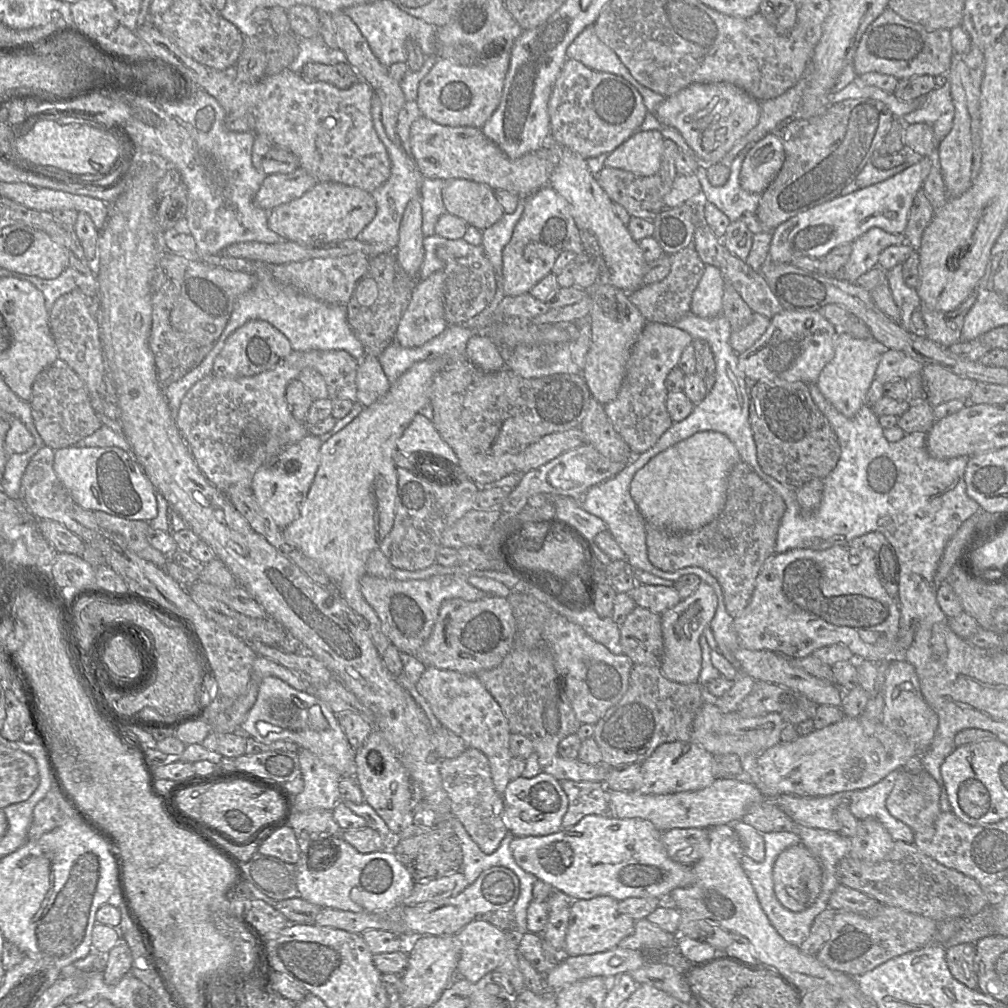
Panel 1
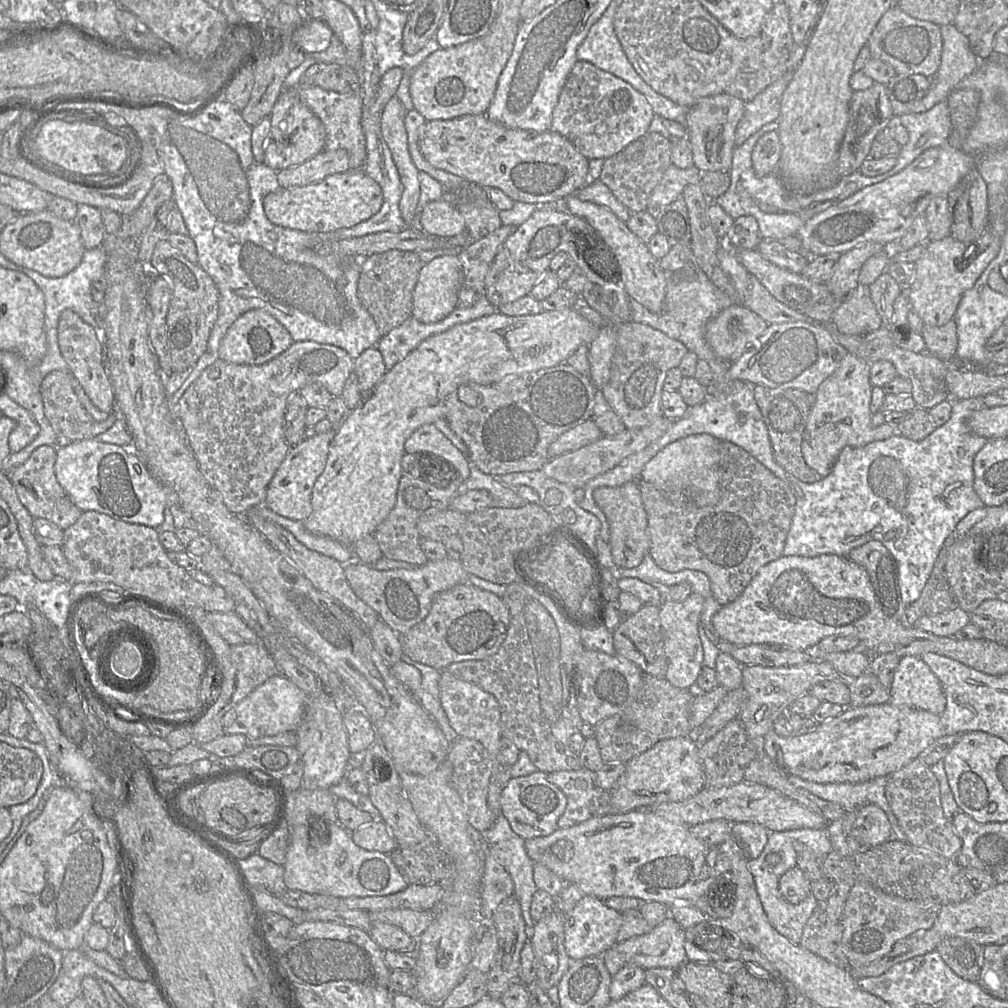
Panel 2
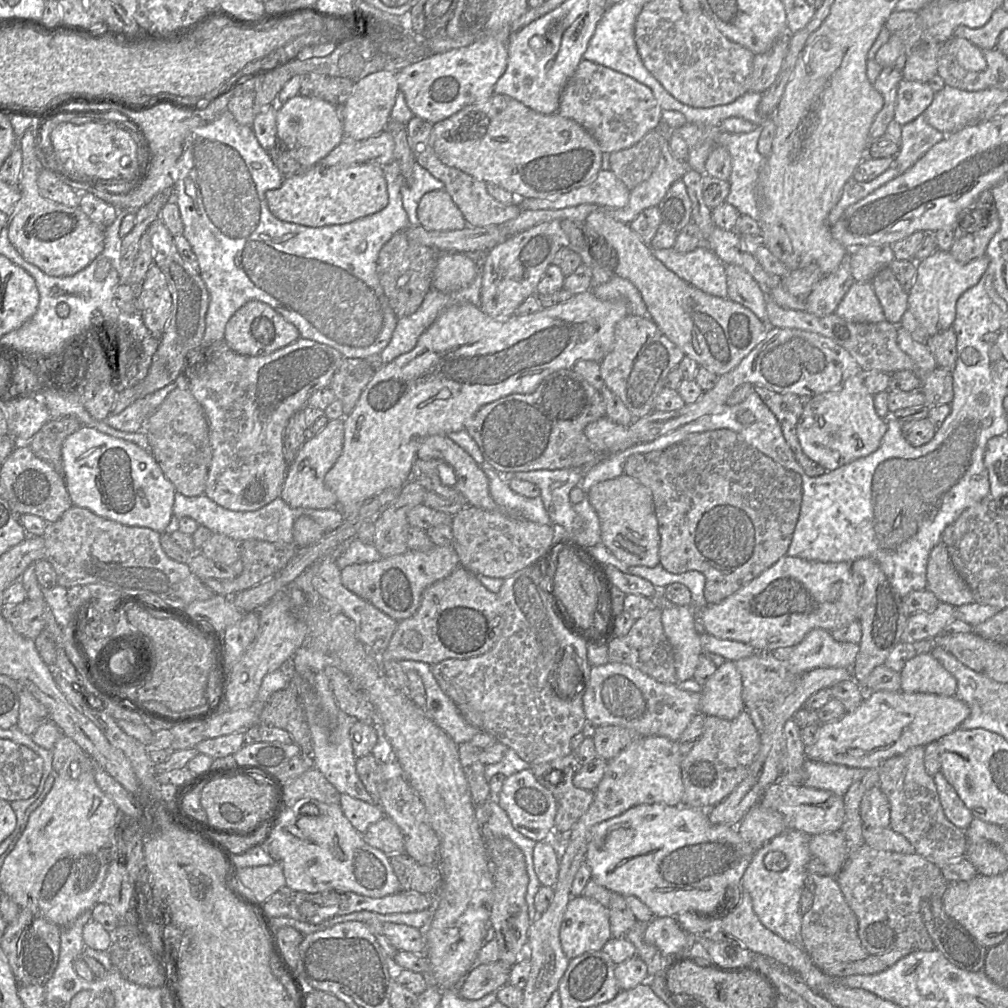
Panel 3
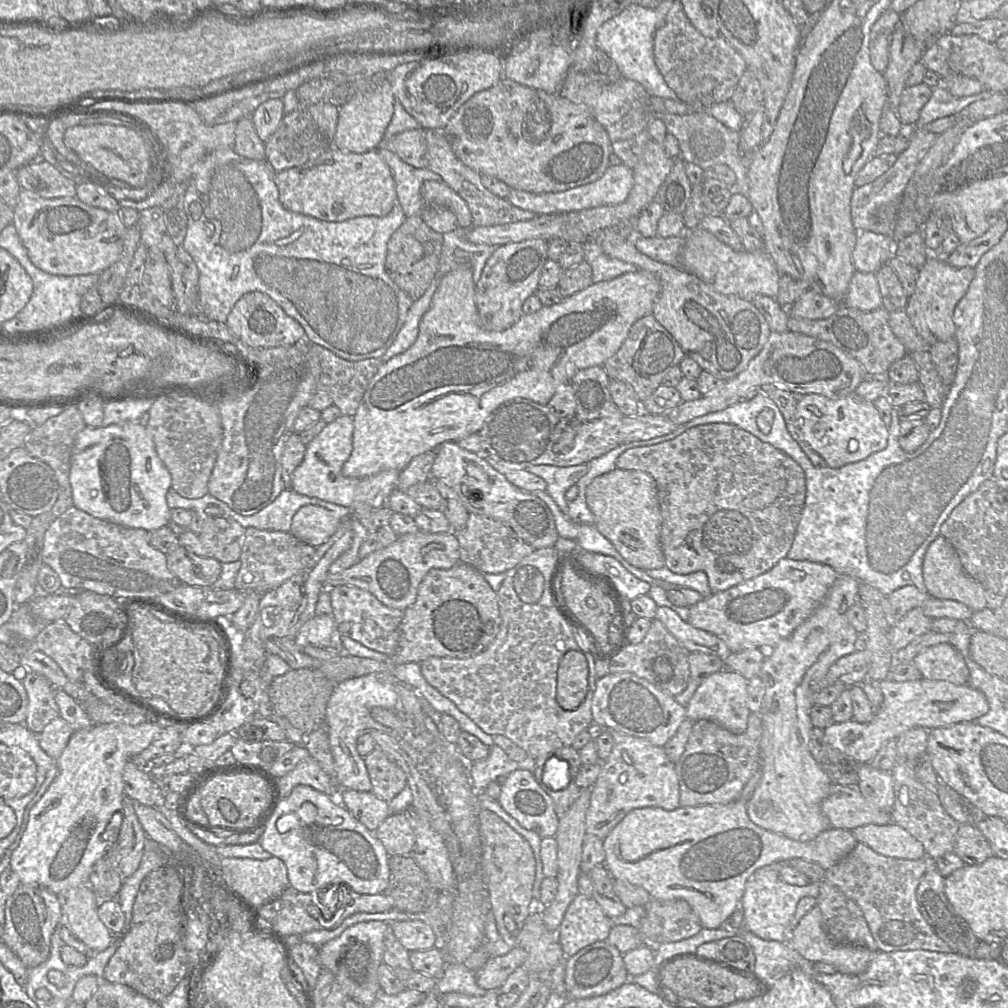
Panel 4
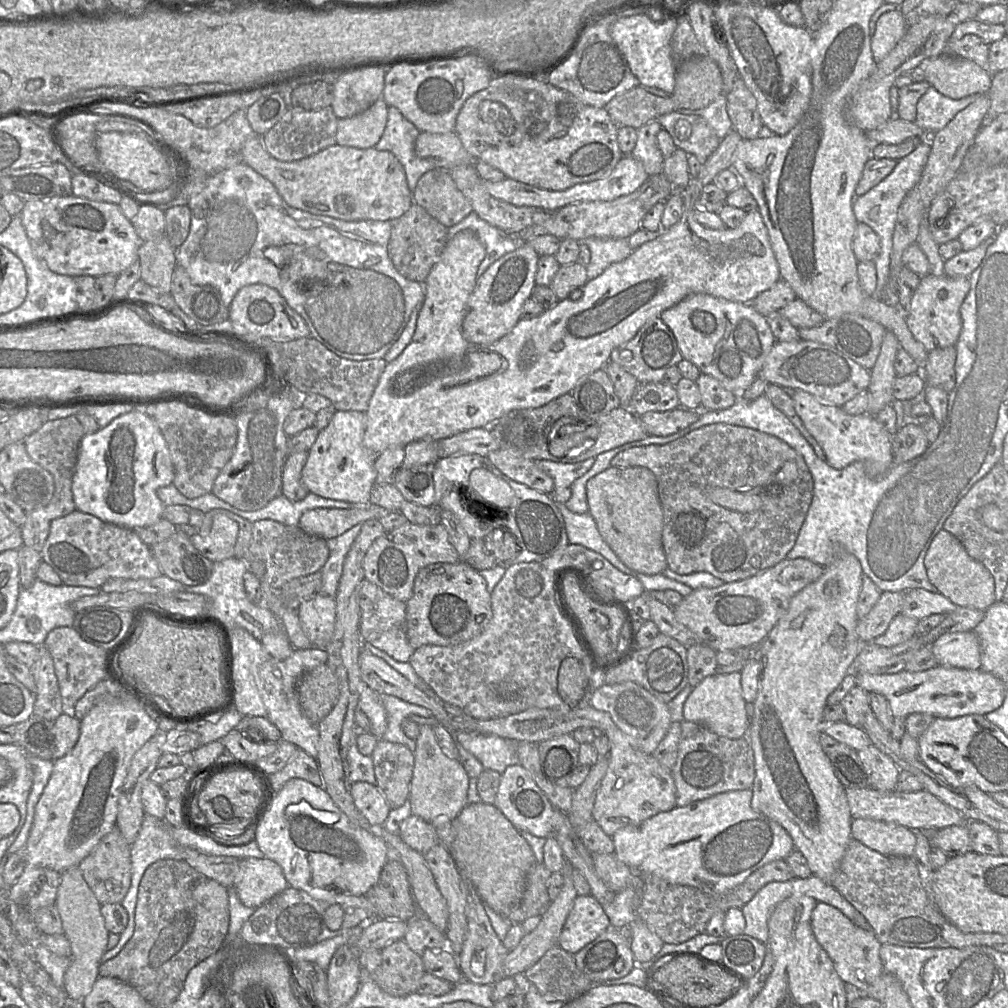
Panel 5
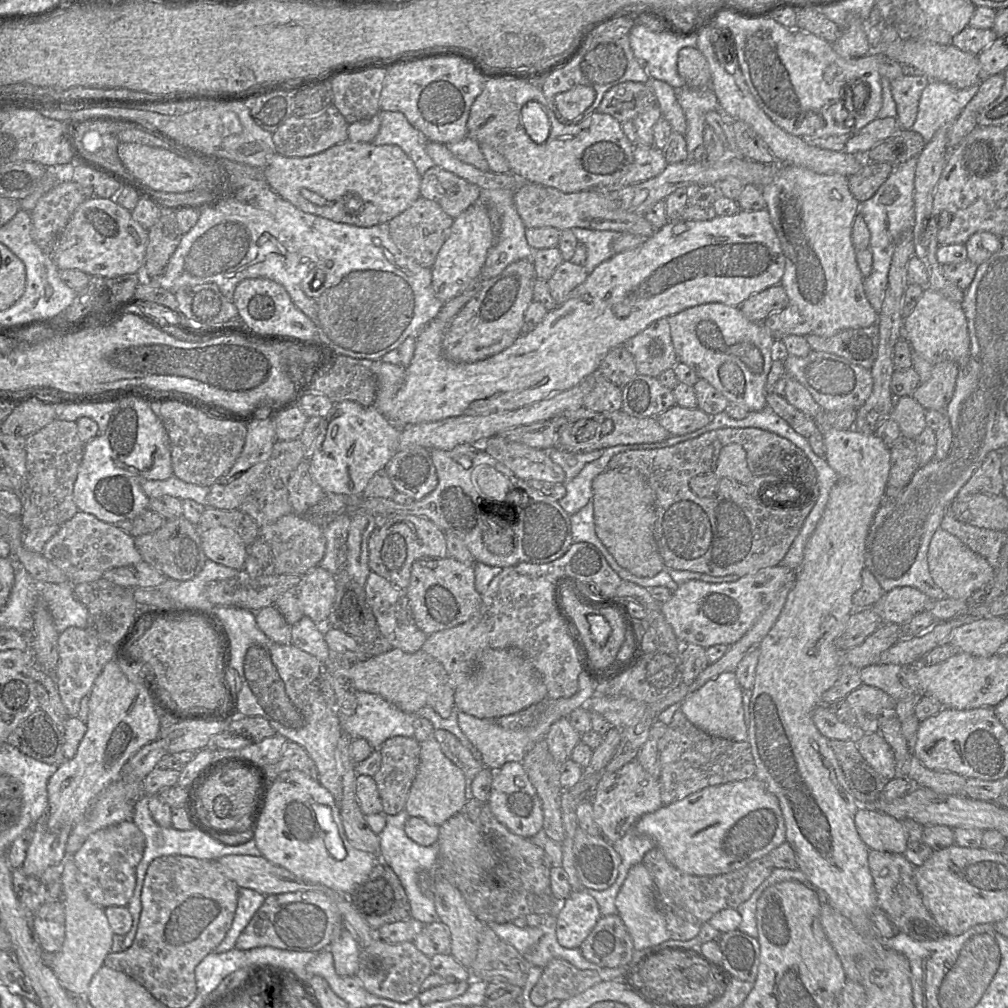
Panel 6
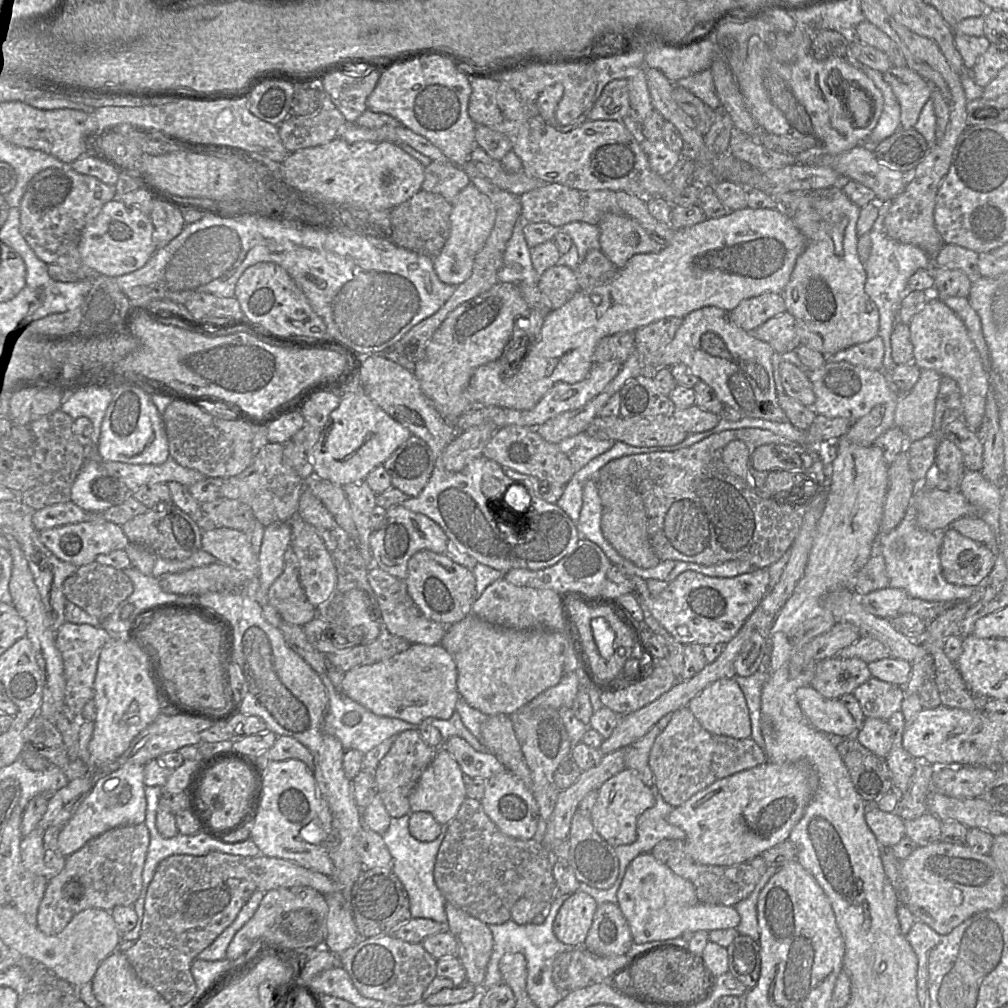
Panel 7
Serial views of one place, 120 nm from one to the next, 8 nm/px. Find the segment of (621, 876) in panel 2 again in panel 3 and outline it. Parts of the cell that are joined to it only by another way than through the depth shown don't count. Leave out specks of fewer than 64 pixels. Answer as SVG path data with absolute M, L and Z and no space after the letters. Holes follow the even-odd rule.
M640 804L624 813L595 825L590 834L590 840L585 855L585 863L591 870L591 879L611 892L626 897L633 895L644 902L652 911L654 917L675 917L678 913L694 912L702 916L714 915L721 908L721 901L730 886L742 886L742 878L750 864L755 850L740 836L737 826L713 825L708 818L708 810L705 808L693 808L686 805L668 806L666 804Z

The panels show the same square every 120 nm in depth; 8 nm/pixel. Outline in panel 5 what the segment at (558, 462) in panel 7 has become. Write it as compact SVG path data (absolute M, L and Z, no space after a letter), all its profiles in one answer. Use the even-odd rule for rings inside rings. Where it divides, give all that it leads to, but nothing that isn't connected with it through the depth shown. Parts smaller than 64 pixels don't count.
M503 449L492 451L487 457L494 466L510 479L542 493L551 494L553 492L553 479L541 471L535 461L513 456Z

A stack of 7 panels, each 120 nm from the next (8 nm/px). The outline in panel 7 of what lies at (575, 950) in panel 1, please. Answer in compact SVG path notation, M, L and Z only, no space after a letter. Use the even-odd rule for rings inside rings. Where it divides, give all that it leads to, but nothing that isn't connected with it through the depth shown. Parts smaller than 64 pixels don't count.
M584 892L570 895L560 907L553 932L563 944L583 946L597 909L596 901Z

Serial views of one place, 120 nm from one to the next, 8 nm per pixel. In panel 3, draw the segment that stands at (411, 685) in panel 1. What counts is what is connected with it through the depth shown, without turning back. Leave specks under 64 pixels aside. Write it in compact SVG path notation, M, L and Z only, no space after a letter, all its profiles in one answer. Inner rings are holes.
M401 660L399 664L404 672L415 671L421 677L426 694L425 712L456 744L470 741L479 732L465 721L457 705L443 692L429 664L414 660Z

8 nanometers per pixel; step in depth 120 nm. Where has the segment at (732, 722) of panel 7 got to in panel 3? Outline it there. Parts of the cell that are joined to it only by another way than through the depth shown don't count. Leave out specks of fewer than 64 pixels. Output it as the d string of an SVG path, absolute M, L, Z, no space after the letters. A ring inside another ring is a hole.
M726 660L703 685L699 712L733 720L745 709L742 678L734 662Z

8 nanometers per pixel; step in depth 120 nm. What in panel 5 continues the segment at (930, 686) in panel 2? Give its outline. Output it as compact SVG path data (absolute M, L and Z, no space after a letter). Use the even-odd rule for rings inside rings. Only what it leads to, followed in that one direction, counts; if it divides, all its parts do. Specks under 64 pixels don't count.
M975 632L946 633L931 644L938 665L966 670L979 670L980 644Z

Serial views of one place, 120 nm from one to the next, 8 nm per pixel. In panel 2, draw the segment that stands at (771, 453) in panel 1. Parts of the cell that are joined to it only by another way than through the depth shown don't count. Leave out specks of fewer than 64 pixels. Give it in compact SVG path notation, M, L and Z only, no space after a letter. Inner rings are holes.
M757 384L754 386L754 398L766 424L775 461L803 483L813 483L824 478L806 464L802 455L802 437L811 409L807 393L799 389L771 388Z

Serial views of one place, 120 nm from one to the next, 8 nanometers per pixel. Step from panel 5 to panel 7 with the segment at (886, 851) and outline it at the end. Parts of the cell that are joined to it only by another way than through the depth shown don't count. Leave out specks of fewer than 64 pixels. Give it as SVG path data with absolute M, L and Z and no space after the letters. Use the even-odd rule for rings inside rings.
M867 810L865 821L883 849L890 849L906 836L904 821L897 813Z

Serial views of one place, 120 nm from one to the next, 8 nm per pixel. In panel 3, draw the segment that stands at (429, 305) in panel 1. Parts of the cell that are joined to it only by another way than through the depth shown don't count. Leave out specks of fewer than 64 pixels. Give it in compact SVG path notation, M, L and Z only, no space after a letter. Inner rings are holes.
M440 253L433 272L432 287L442 293L464 289L478 274L475 255Z

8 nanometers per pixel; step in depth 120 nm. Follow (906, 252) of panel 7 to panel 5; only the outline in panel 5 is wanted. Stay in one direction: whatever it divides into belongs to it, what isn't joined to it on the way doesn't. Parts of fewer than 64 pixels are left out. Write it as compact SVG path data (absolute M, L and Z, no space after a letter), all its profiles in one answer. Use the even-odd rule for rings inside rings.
M924 135L924 138L922 138L920 143L911 153L897 161L890 174L888 174L882 181L872 187L865 194L855 196L853 201L853 213L856 221L870 226L880 239L880 251L874 259L875 269L877 271L877 286L874 297L878 299L882 298L882 291L887 282L890 280L890 261L893 249L893 234L899 206L906 194L914 188L920 180L929 152L930 136Z

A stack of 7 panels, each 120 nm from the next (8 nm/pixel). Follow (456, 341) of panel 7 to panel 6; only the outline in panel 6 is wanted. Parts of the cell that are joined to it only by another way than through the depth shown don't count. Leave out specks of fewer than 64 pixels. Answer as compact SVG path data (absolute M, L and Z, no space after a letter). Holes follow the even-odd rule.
M522 259L509 264L499 275L483 280L475 295L449 323L442 341L444 356L453 362L472 363L489 358L510 347L520 336L524 314L533 301L535 279L532 259Z

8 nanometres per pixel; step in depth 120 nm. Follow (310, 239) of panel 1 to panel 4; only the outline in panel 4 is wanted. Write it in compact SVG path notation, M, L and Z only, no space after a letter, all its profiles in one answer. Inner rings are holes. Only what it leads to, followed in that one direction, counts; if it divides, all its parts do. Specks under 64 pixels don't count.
M328 142L326 150L317 159L275 173L274 182L278 187L279 201L286 210L326 222L343 222L361 216L383 217L398 202L391 171L377 150L365 153L343 152L330 147Z

